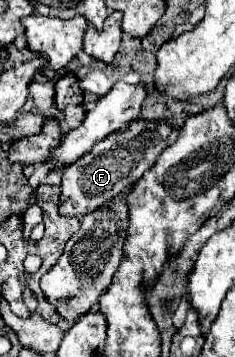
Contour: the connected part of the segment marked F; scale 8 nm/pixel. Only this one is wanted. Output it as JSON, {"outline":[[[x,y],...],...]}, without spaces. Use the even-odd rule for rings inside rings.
{"outline":[[[134,120],[126,132],[114,132],[106,140],[98,142],[86,158],[70,164],[62,172],[62,194],[60,194],[60,212],[62,216],[84,216],[94,212],[96,208],[110,202],[116,194],[130,188],[162,154],[162,150],[170,144],[170,136],[174,128],[170,122],[144,122]]]}

